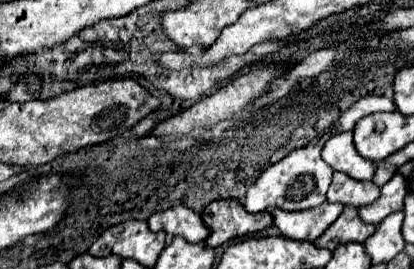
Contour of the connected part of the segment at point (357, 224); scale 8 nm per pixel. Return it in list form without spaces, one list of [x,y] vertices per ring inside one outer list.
[[[349,205],[343,209],[339,219],[315,241],[315,245],[333,251],[337,245],[343,245],[343,243],[351,243],[351,241],[363,243],[371,233],[375,233],[375,229],[377,229],[375,225],[363,223],[357,215],[357,209]]]

